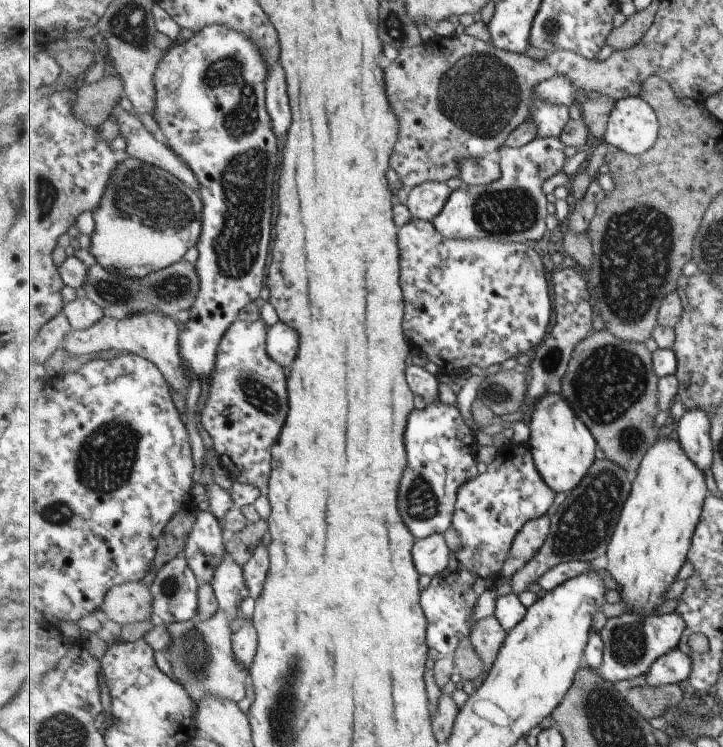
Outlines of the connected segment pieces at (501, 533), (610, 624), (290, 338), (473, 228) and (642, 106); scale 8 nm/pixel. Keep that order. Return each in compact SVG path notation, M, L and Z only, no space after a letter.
M518 444L509 450L509 454L498 455L487 466L485 474L479 474L473 482L467 482L458 496L455 518L452 528L460 536L460 547L449 556L449 568L441 574L436 574L432 581L422 590L422 608L428 620L427 644L431 650L436 650L439 657L452 659L456 655L461 641L472 633L469 618L478 606L479 597L486 590L495 588L501 583L499 572L509 560L509 552L514 545L515 538L522 532L522 528L535 518L541 518L553 506L557 492L547 486L546 479L534 462L534 455L527 444Z
M627 611L619 617L610 618L601 629L605 642L604 662L600 666L603 678L617 682L646 675L659 658L678 648L686 630L687 622L676 612L644 617Z
M280 320L268 327L267 354L279 362L283 368L291 366L299 352L299 334L291 326L283 324Z
M549 136L549 138L536 138L529 144L513 147L501 146L495 153L499 166L501 166L501 178L487 186L461 186L452 191L449 200L432 222L435 228L447 236L447 238L471 239L471 238L493 238L500 241L513 243L528 243L529 240L541 240L547 232L547 194L543 192L543 184L548 178L553 178L563 170L565 164L565 144L560 137Z
M640 95L619 99L607 120L604 139L623 152L647 152L660 134L658 114Z

